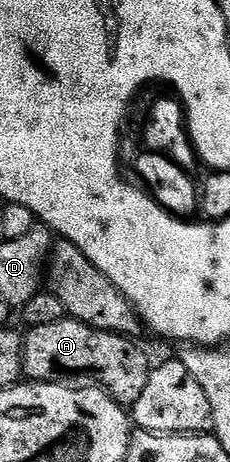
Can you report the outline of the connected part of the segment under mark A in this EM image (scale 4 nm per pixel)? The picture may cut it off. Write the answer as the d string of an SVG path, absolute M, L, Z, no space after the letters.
M64 317L62 320L54 320L54 324L42 324L41 326L31 327L24 334L24 373L23 377L25 379L31 380L33 382L55 382L57 380L91 380L93 383L99 384L104 387L105 390L111 394L113 400L118 403L118 405L123 406L125 408L131 408L131 406L136 403L138 400L138 396L142 396L142 391L146 388L146 384L150 380L150 376L152 375L154 369L154 362L151 362L148 359L148 354L143 350L142 347L136 343L136 340L133 340L131 337L125 336L123 334L115 334L114 332L110 332L109 330L99 330L98 328L94 328L90 324L86 324L85 322L79 322L77 318L69 318Z

